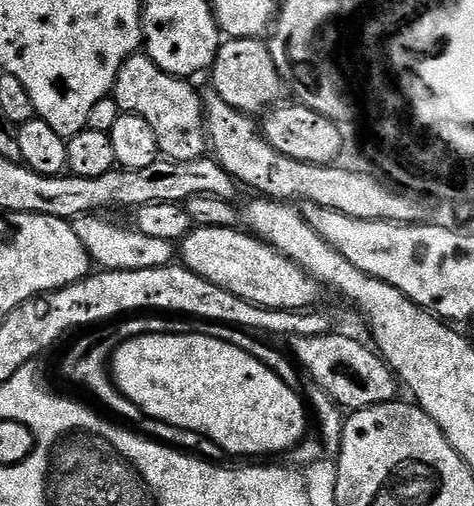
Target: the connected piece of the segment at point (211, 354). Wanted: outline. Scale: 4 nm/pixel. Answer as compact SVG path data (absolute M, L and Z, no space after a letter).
M146 333L144 335L134 335L126 338L126 343L118 342L111 352L113 358L113 371L111 370L111 378L114 387L120 391L123 397L127 397L137 406L142 416L147 419L154 419L160 423L166 423L172 427L179 429L187 429L191 433L199 433L203 437L207 437L215 445L219 445L225 450L226 456L233 455L277 455L288 453L306 438L305 419L307 423L307 408L305 400L298 395L295 389L291 389L265 364L264 358L252 355L249 351L244 351L241 347L236 347L233 343L228 343L225 339L216 339L213 335L153 335L154 333Z

